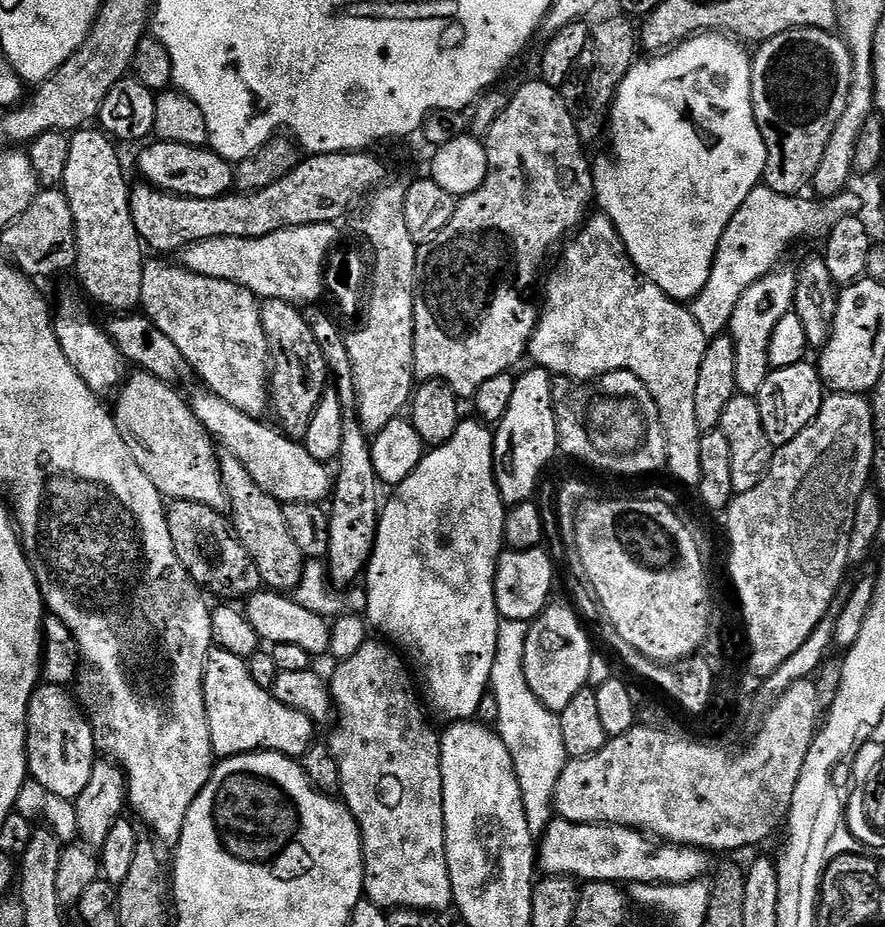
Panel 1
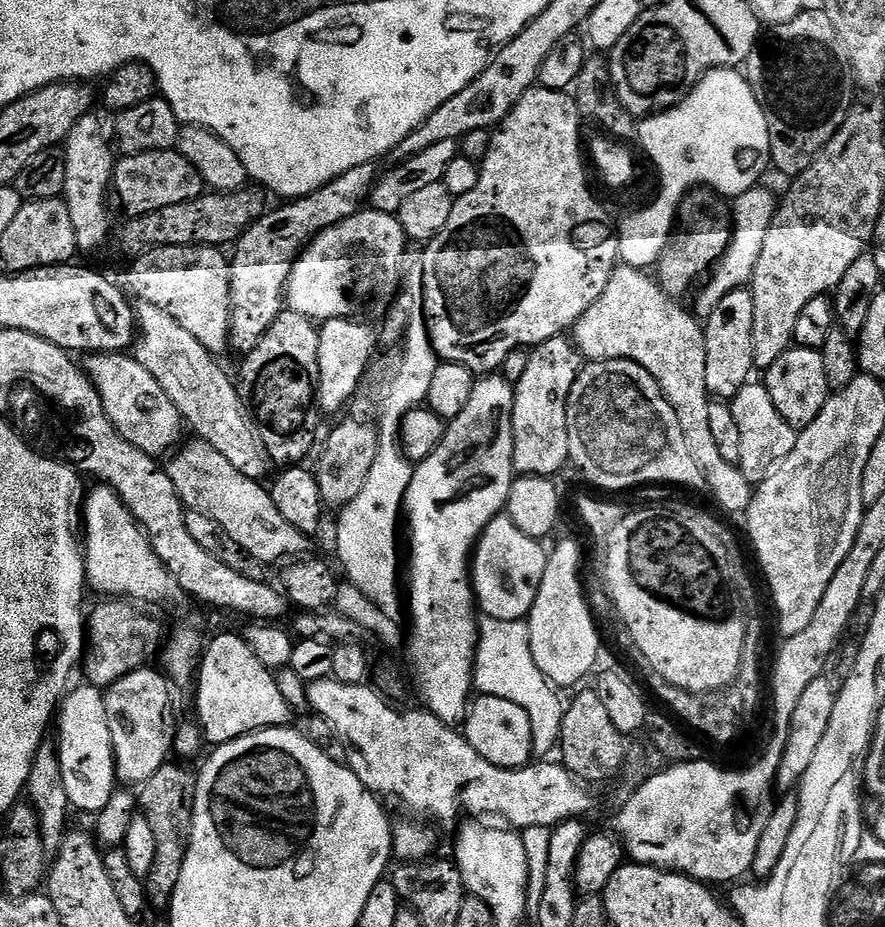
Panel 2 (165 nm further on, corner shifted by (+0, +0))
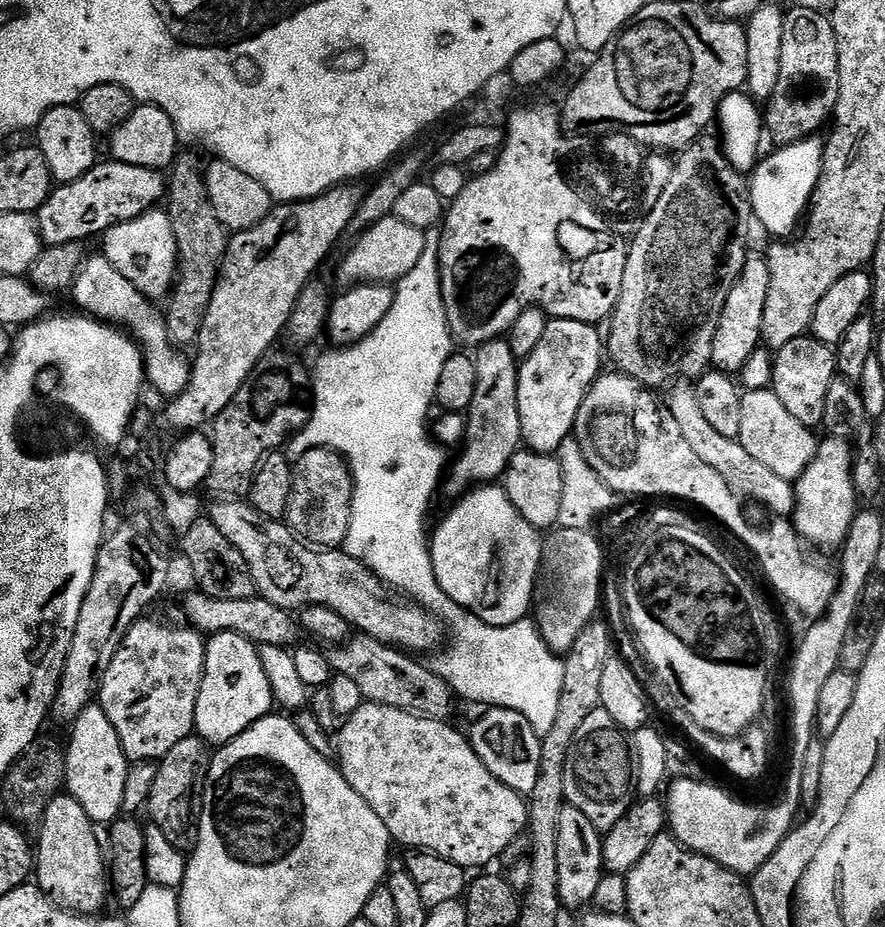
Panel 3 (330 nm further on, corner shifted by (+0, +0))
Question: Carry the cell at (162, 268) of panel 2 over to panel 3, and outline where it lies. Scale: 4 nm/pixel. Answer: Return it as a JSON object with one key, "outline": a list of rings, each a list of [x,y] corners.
{"outline":[[[167,211],[143,212],[130,222],[116,224],[103,233],[102,254],[134,287],[149,300],[159,301],[160,292],[167,293],[173,287],[178,271],[178,242],[174,238],[174,226],[170,226]]]}

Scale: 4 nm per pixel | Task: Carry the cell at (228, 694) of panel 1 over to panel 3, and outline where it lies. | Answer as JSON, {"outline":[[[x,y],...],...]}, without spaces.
{"outline":[[[233,632],[215,633],[204,649],[204,677],[196,703],[195,735],[210,746],[223,746],[269,715],[273,708],[270,678],[266,678],[257,645]]]}

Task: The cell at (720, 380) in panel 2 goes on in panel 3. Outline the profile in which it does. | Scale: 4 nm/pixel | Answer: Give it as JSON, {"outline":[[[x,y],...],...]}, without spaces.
{"outline":[[[752,252],[744,260],[740,277],[735,277],[726,306],[718,318],[718,330],[714,334],[711,367],[718,372],[729,374],[743,373],[746,362],[761,347],[763,314],[766,310],[767,290],[770,288],[770,270],[763,255]]]}

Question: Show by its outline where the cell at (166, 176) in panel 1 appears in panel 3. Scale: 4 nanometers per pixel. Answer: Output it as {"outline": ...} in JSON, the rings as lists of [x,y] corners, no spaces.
{"outline":[[[111,158],[105,160],[105,164],[93,163],[89,172],[69,179],[69,184],[53,187],[44,205],[35,213],[45,245],[88,242],[91,236],[99,237],[116,224],[130,222],[143,212],[153,211],[159,205],[156,203],[165,199],[166,176],[161,169],[130,166]]]}

